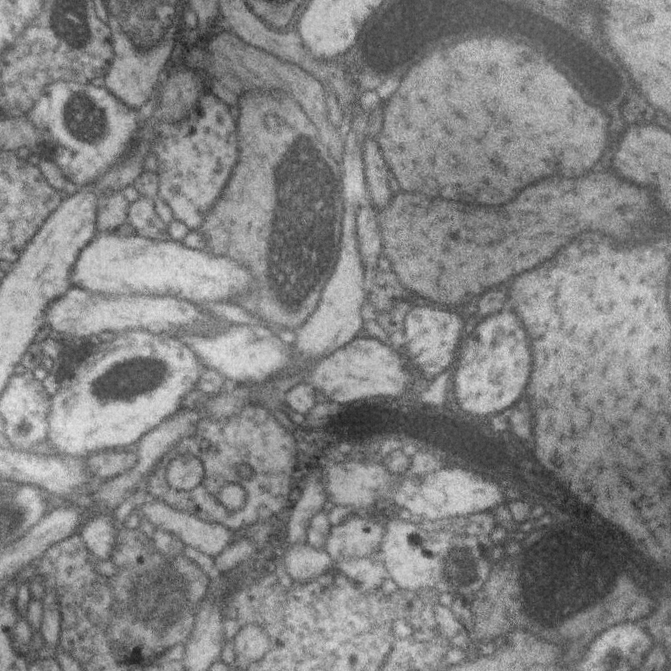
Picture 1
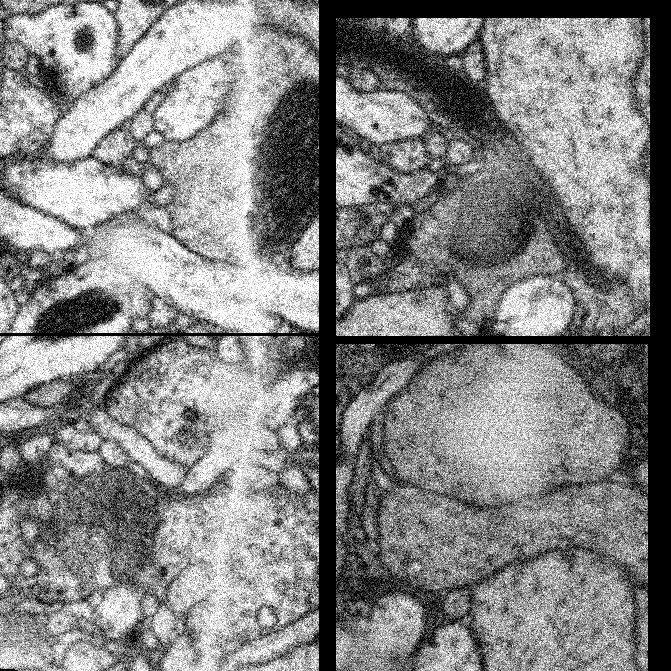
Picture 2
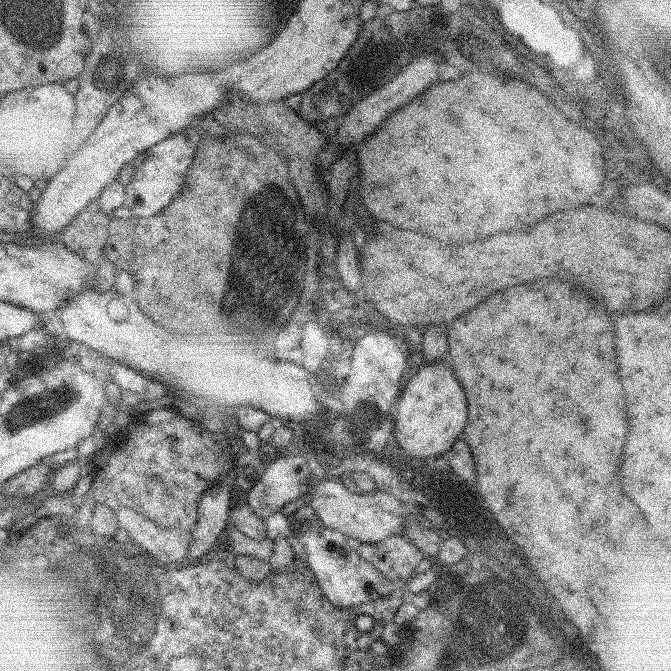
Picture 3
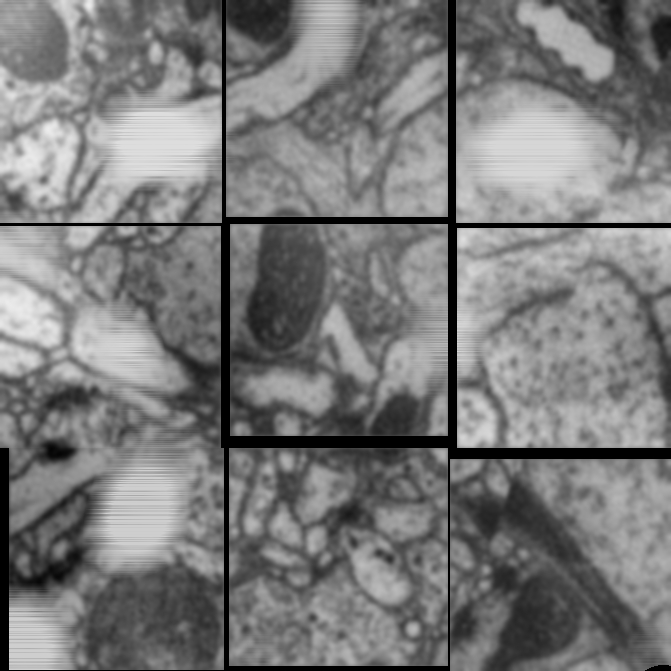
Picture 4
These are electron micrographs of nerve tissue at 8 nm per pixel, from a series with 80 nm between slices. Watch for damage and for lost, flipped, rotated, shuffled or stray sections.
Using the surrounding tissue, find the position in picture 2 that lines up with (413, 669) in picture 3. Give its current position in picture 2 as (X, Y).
(407, 270)

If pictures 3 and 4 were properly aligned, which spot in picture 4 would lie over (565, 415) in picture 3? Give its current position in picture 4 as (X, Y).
(618, 391)

